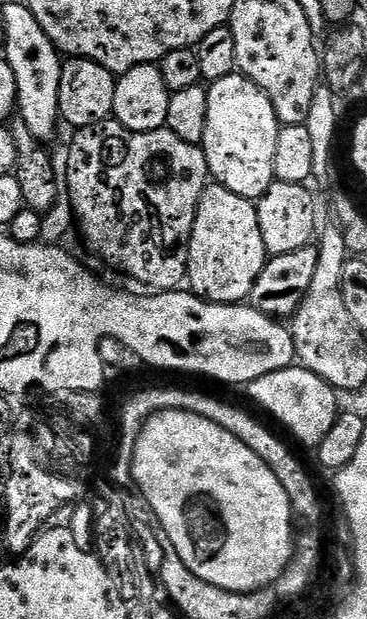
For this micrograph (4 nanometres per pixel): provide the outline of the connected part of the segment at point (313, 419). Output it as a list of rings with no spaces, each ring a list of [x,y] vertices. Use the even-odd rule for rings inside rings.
[[[300,365],[284,367],[267,373],[255,381],[251,381],[247,385],[247,391],[263,410],[270,411],[303,446],[309,447],[309,449],[315,449],[321,444],[323,437],[327,437],[327,433],[331,430],[331,425],[335,425],[339,414],[339,406],[337,407],[339,395],[335,388],[327,381],[323,381],[323,377],[311,373],[306,367]]]

